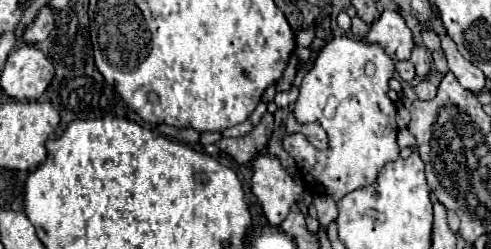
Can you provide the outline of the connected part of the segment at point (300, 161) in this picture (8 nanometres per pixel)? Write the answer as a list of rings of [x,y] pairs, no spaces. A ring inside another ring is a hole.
[[[334,37],[316,57],[314,67],[302,81],[298,101],[294,103],[294,117],[298,123],[320,123],[328,133],[328,149],[316,149],[302,133],[284,137],[284,149],[294,157],[302,181],[312,195],[326,193],[340,201],[348,191],[372,185],[382,167],[398,159],[396,143],[396,107],[390,101],[388,79],[394,77],[394,61],[380,45],[366,45],[352,37]],[[366,65],[374,65],[374,75],[366,75]],[[328,97],[336,97],[338,107],[334,117],[326,117],[324,105]]]

